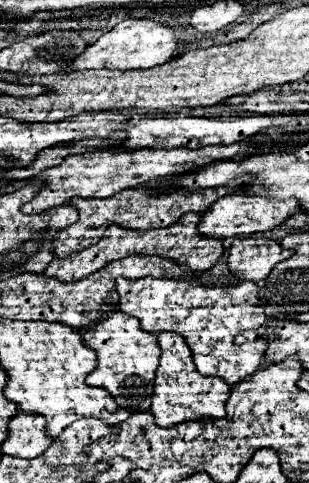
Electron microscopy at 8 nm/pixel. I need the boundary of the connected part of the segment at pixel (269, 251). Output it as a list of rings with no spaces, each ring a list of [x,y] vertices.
[[[245,238],[235,240],[229,248],[229,270],[239,280],[259,282],[269,276],[275,264],[293,256],[279,242],[269,238]]]

